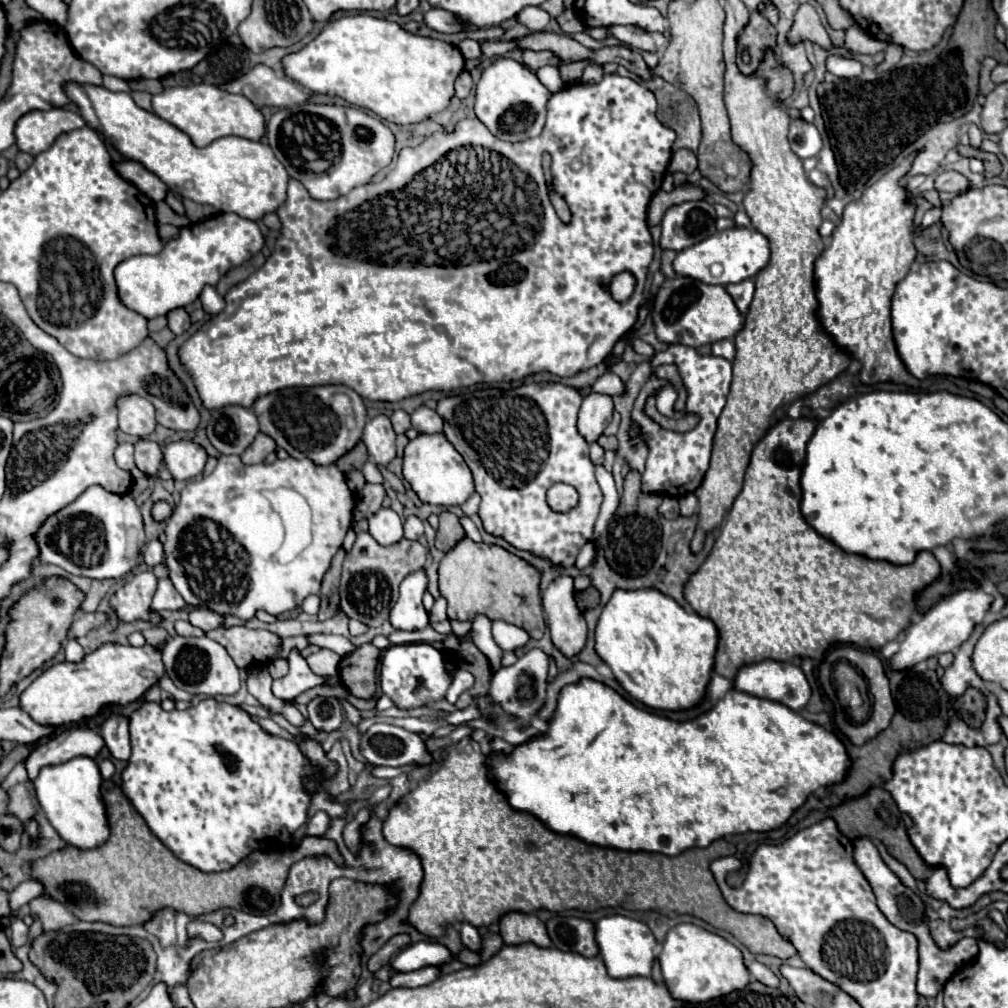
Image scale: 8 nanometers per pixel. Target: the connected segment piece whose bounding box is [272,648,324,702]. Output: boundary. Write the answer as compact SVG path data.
M292 648L292 652L290 652L290 672L288 672L288 676L284 676L280 680L274 680L272 692L274 692L276 698L292 702L298 694L302 694L304 690L314 688L318 684L324 684L324 678L316 676L308 668L308 664L302 658L298 648Z

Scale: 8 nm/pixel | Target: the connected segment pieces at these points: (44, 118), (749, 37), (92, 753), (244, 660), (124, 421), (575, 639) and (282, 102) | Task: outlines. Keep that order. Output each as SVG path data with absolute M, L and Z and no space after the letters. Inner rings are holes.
M66 108L54 110L34 110L24 114L16 124L16 144L22 152L32 156L48 150L62 132L72 132L84 128L86 120Z
M750 12L750 22L740 32L740 52L748 44L754 48L754 58L750 64L738 64L742 74L752 76L760 68L760 64L766 58L766 52L770 48L776 48L776 34L776 28L760 12Z
M66 728L30 752L30 756L24 760L28 778L36 780L38 772L44 766L64 764L78 756L96 758L102 746L104 746L104 740L98 732L90 728Z
M218 626L206 632L206 636L222 644L240 670L266 666L282 650L282 638L268 630L250 630L246 626Z
M138 396L118 400L118 422L122 432L138 438L148 438L158 426L154 406Z
M556 578L542 594L542 606L548 616L548 626L554 646L566 656L574 658L586 646L588 628L582 612L574 602L572 578Z
M266 64L254 66L244 76L226 82L220 88L230 94L242 94L250 98L256 106L276 106L276 108L302 104L310 96L308 90L296 86L286 78L276 76L276 72Z

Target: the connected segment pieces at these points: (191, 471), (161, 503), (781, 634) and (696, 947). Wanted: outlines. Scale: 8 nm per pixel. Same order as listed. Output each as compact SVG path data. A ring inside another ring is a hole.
M190 440L170 442L164 450L166 468L172 472L174 480L192 480L198 478L208 462L206 450Z
M158 500L152 504L152 518L156 522L166 522L172 516L172 512L174 512L174 506L168 504L166 500Z
M784 418L754 446L742 492L736 496L710 556L686 584L684 596L688 604L700 616L710 618L718 626L720 642L714 670L730 682L742 666L768 658L778 662L788 662L796 656L822 660L836 644L860 644L872 650L882 648L908 628L910 616L916 612L918 592L936 582L940 576L942 568L930 552L920 552L916 560L906 566L862 560L862 556L848 554L834 542L822 538L804 520L800 512L800 476L806 460L806 446L816 430L816 424L818 420L814 418ZM852 558L860 560L858 568L846 562Z
M696 924L674 926L666 936L658 960L664 974L664 984L676 1000L708 1002L712 998L726 996L732 990L744 990L750 982L750 972L744 964L742 952L726 938L708 932Z

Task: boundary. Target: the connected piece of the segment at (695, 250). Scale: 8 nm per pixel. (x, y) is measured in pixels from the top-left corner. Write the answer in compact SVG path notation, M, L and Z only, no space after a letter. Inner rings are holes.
M728 228L722 232L716 232L712 236L708 236L706 240L678 252L676 260L674 260L674 270L680 276L690 276L694 280L706 282L706 284L734 284L734 282L742 282L748 278L754 278L760 270L764 270L770 262L770 242L764 234L756 232L754 228ZM713 266L722 266L722 273L714 276L711 272Z

